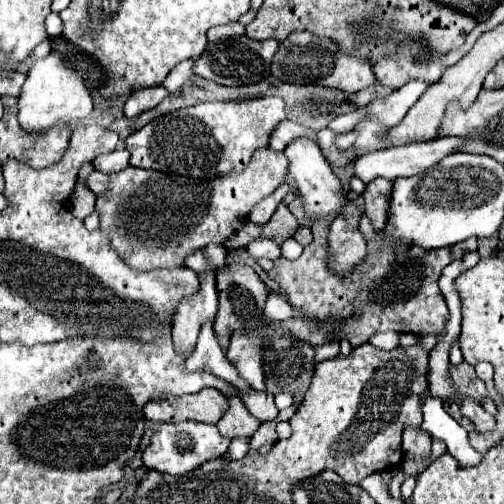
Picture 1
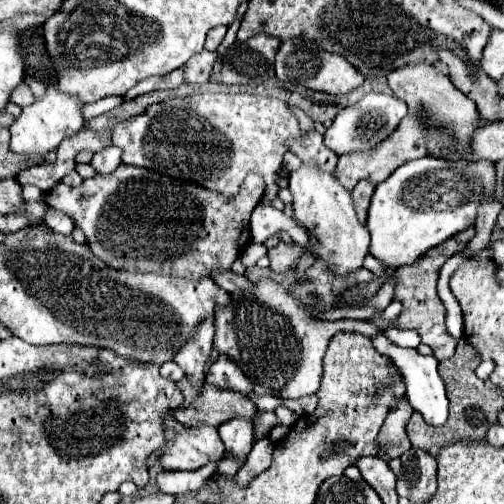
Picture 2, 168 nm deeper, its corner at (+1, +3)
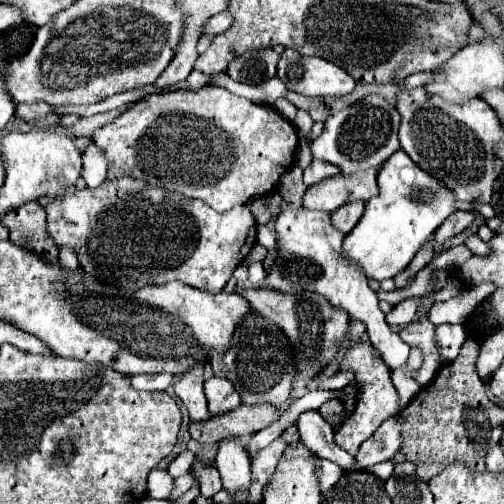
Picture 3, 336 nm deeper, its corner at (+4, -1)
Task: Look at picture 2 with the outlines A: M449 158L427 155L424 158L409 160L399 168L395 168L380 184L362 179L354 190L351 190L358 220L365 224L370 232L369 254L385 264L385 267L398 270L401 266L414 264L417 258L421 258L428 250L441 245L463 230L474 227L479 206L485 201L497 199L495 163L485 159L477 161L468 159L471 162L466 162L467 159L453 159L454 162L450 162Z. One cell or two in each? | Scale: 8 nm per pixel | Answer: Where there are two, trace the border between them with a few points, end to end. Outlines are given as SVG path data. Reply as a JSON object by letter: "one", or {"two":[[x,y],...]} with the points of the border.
{"A":{"two":[[376,184],[369,201],[365,223]]}}

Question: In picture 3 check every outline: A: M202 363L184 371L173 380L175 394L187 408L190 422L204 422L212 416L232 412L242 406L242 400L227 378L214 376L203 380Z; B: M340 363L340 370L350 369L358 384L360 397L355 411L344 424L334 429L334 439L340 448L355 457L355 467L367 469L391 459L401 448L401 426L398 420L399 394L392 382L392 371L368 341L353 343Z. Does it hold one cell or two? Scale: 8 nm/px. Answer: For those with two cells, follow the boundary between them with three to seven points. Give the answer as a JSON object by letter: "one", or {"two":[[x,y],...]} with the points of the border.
{"A":{"two":[[204,381],[203,393],[208,412],[211,416]]},"B":{"two":[[397,413],[390,415],[359,446],[355,455]]}}

